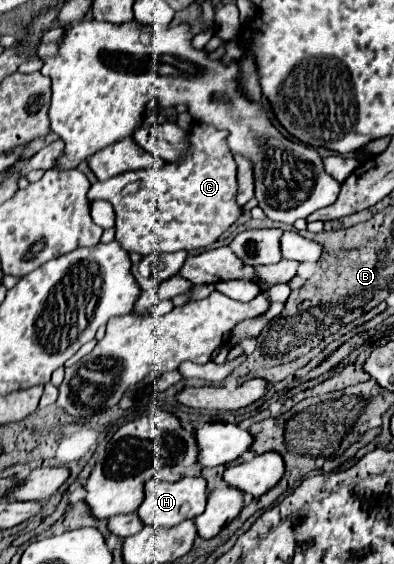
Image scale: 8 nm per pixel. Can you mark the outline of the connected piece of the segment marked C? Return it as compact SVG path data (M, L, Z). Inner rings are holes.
M194 122L188 132L188 152L176 162L164 162L152 168L134 170L112 176L104 182L96 182L88 190L88 200L106 200L114 206L116 212L116 242L126 252L136 252L142 256L154 252L178 252L178 250L196 250L214 244L242 214L242 208L236 204L236 166L232 152L226 144L228 132L210 128L208 124ZM138 182L136 194L122 194L124 186Z

